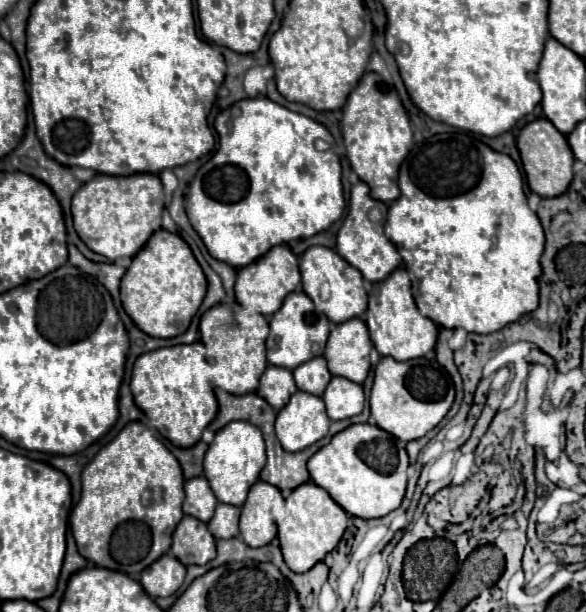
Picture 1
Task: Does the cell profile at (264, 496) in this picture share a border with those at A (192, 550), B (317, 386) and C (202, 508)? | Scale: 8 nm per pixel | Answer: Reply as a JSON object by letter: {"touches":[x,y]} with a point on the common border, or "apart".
{"A":"apart","B":"apart","C":"apart"}

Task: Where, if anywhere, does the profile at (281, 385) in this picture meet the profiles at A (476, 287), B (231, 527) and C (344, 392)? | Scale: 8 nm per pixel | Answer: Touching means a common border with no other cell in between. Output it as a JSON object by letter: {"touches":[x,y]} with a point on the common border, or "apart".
{"A":"apart","B":"apart","C":"apart"}

